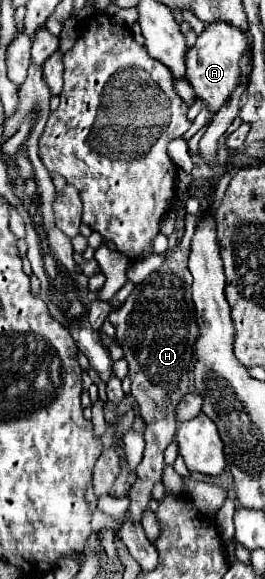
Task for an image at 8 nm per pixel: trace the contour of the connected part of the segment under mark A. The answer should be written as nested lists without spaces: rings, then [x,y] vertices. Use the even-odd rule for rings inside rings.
[[[227,22],[207,24],[205,32],[199,34],[195,46],[189,48],[187,78],[193,86],[193,92],[205,102],[207,110],[217,112],[229,100],[231,92],[237,88],[239,76],[241,76],[239,60],[241,60],[245,48],[247,48],[247,36],[239,28],[235,28]]]

